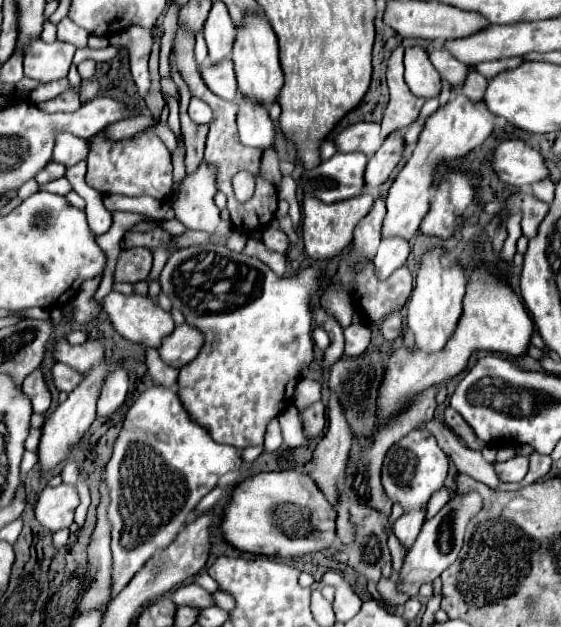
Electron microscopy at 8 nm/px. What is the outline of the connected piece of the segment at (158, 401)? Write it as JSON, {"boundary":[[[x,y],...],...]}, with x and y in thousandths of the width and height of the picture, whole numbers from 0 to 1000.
{"boundary":[[[273,617],[273,620],[262,620],[262,624],[237,643],[237,649],[234,649],[234,652],[226,656],[226,662],[223,662],[219,687],[216,687],[216,694],[209,697],[201,729],[198,729],[198,735],[191,738],[191,770],[198,774],[198,786],[194,786],[194,789],[198,789],[194,831],[198,831],[198,837],[201,837],[201,844],[198,844],[198,879],[201,879],[201,952],[205,952],[205,946],[212,946],[212,939],[219,939],[219,933],[226,933],[226,927],[234,927],[234,920],[262,898],[266,888],[273,888],[283,876],[298,872],[298,869],[319,853],[319,847],[323,847],[323,841],[330,837],[337,818],[340,818],[340,815],[351,809],[351,802],[355,802],[355,799],[387,774],[387,767],[390,767],[401,754],[422,751],[426,745],[430,745],[430,722],[426,722],[419,713],[412,713],[412,710],[383,707],[383,703],[373,697],[373,691],[369,691],[358,678],[351,678],[348,671],[340,671],[337,662],[333,662],[333,656],[326,652],[326,646],[323,646],[323,640],[319,640],[319,633],[316,633],[312,624],[291,620],[291,617]]]}

